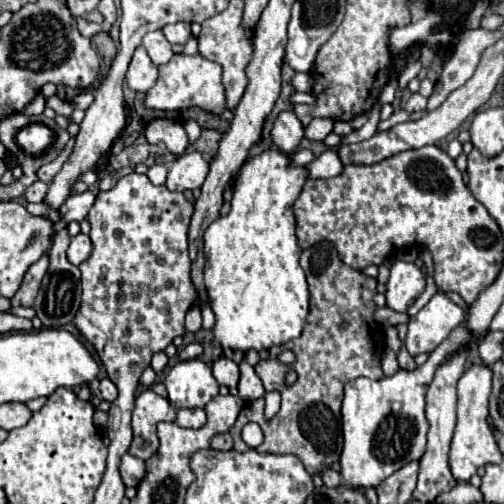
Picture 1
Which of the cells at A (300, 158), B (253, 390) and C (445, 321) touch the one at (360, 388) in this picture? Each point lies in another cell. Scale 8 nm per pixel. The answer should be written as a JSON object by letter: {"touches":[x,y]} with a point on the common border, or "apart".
{"A":"apart","B":"apart","C":{"touches":[446,338]}}

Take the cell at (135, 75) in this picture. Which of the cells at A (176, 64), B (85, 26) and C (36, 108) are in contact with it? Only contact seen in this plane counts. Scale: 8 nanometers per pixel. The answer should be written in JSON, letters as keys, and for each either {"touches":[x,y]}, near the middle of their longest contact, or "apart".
{"A":{"touches":[156,80]},"B":"apart","C":"apart"}

